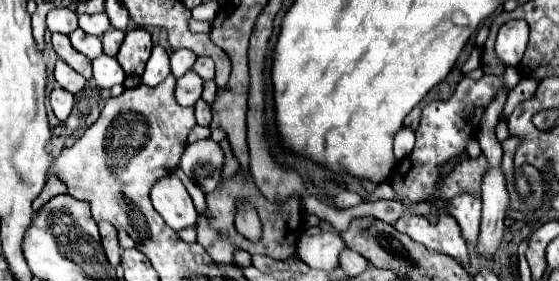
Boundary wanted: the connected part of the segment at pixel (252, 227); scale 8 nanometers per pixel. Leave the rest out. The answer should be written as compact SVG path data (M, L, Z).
M243 199L237 201L237 215L235 215L235 229L249 241L257 241L261 237L261 221L255 207Z

